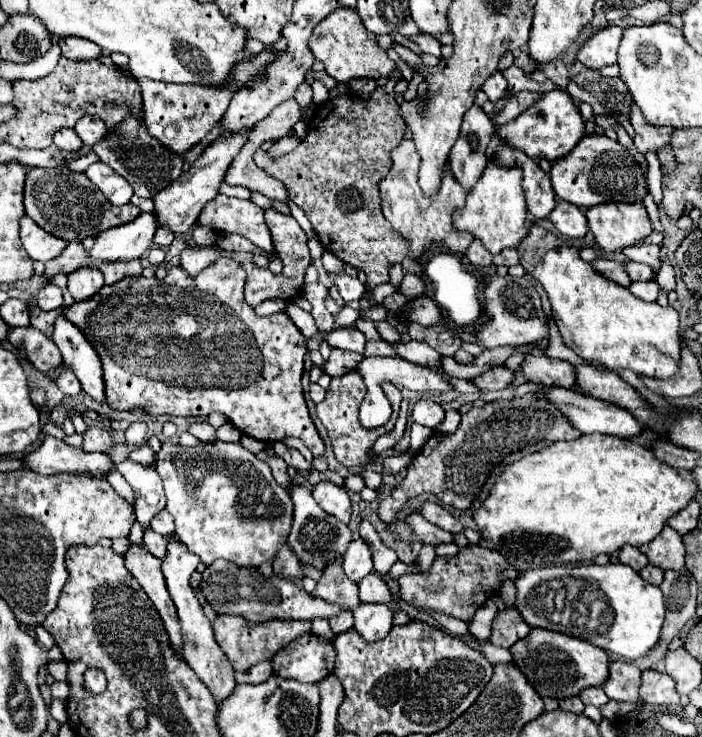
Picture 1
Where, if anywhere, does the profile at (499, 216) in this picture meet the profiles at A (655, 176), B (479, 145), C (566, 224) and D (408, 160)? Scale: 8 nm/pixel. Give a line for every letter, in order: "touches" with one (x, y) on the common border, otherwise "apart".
A: apart
B: touches (481, 174)
C: apart
D: touches (452, 220)

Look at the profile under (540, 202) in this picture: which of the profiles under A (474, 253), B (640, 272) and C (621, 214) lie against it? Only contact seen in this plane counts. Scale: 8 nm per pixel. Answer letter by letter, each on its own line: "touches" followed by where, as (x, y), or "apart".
A: apart
B: apart
C: apart

